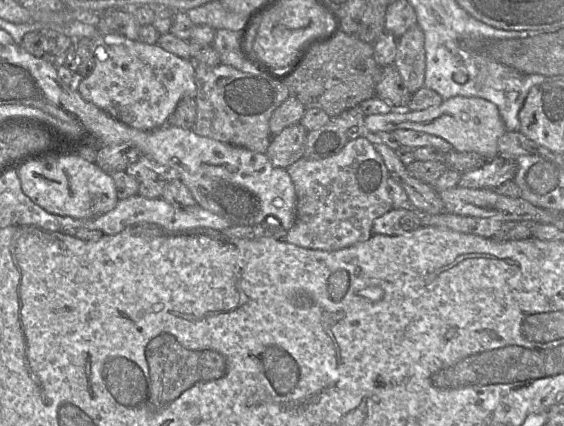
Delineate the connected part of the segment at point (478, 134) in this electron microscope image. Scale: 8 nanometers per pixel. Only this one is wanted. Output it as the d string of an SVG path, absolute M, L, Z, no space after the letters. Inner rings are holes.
M455 96L444 100L439 106L421 111L393 109L386 114L366 116L365 137L373 144L378 140L374 134L409 129L440 137L451 144L458 152L476 152L486 159L499 155L498 140L507 131L495 104L479 97Z

